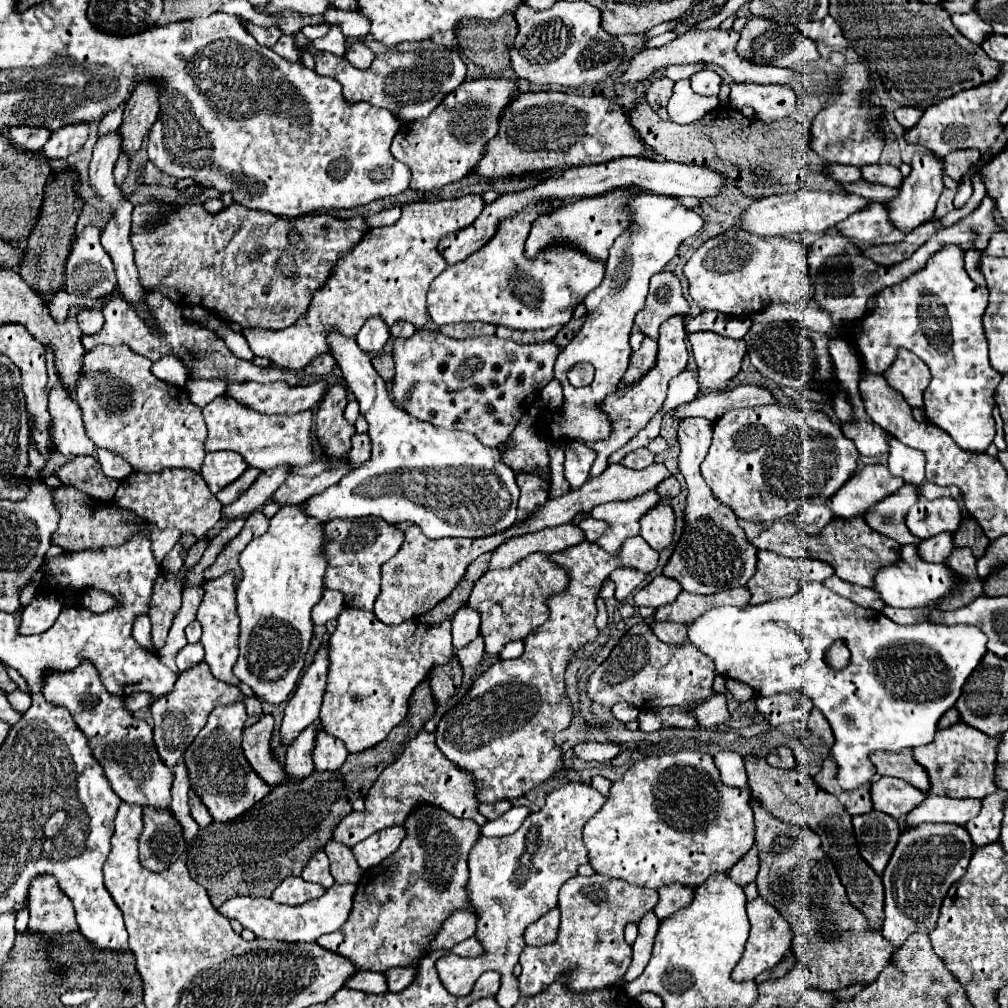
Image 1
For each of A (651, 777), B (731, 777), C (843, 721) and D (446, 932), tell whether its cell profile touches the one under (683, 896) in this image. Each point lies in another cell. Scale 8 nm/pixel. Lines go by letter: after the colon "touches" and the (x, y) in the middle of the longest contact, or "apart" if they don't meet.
A: touches (676, 883)
B: apart
C: apart
D: apart

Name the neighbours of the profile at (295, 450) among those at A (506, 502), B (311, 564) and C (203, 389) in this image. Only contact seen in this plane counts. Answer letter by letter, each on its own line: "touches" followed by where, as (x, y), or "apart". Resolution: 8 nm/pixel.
A: touches (368, 457)
B: apart
C: touches (213, 399)

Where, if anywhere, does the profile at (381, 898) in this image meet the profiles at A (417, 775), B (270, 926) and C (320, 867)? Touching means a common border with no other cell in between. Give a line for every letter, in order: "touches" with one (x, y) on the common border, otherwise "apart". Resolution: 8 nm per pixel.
A: touches (443, 809)
B: touches (345, 920)
C: apart

